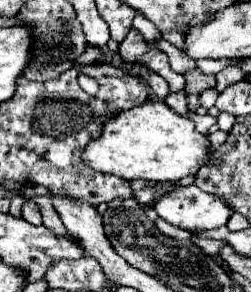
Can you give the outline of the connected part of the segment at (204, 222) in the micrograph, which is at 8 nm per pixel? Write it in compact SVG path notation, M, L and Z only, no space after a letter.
M195 184L177 188L173 194L163 196L155 206L157 216L165 218L169 224L179 226L183 230L197 230L197 228L217 228L225 226L233 214L233 208L203 190Z

